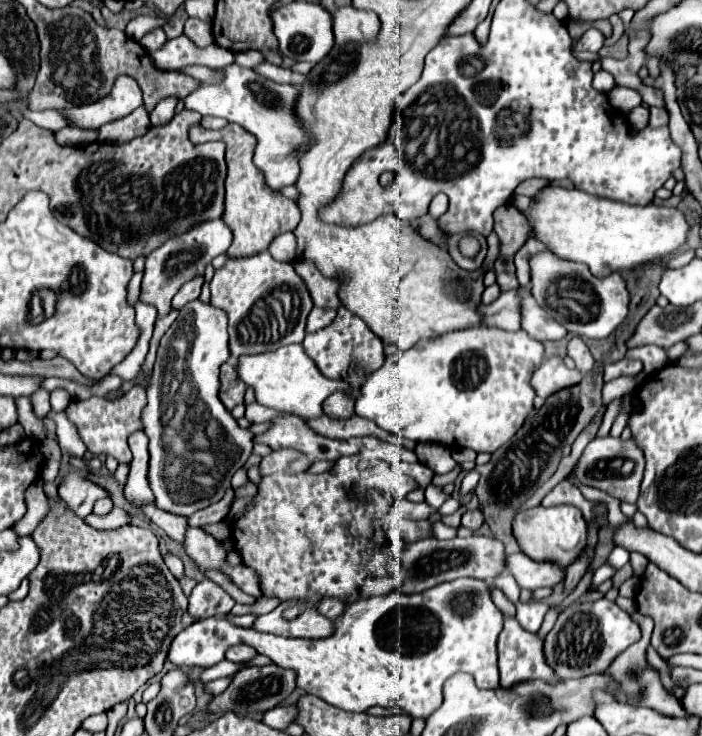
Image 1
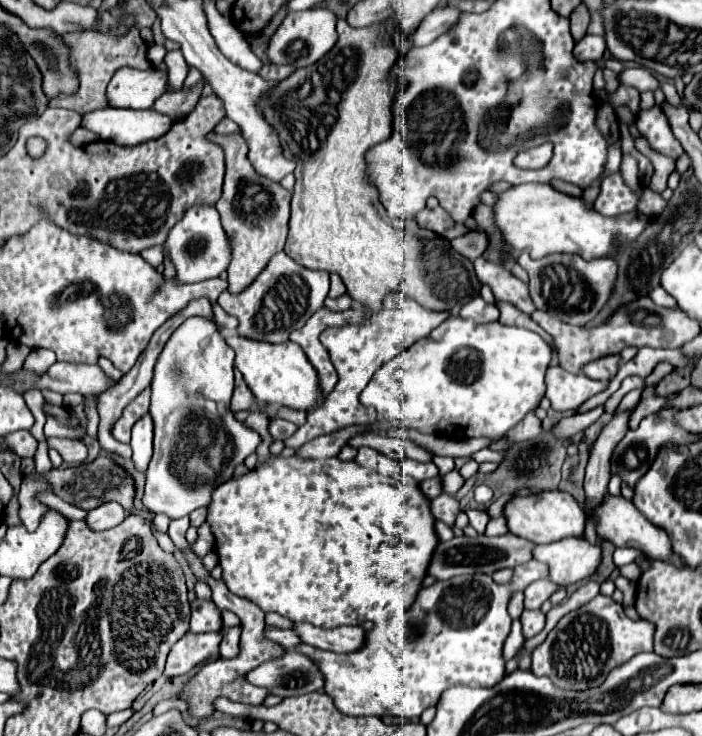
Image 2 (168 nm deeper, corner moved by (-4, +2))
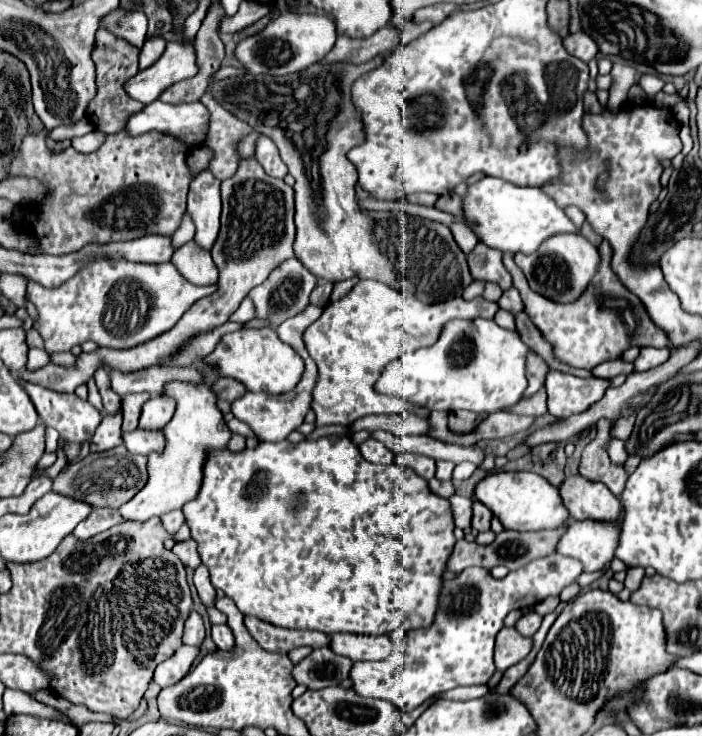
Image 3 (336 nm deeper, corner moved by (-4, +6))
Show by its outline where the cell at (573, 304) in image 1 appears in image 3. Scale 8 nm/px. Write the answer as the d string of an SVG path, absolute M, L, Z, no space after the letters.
M562 233L544 241L532 255L516 253L514 261L524 271L532 291L554 303L574 303L578 297L582 297L582 291L586 291L586 287L594 279L600 263L600 253L586 237Z

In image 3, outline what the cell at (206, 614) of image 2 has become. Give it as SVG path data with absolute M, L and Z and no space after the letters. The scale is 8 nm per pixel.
M190 611L190 617L186 619L186 629L184 629L184 643L188 645L200 645L204 641L204 621L198 611Z

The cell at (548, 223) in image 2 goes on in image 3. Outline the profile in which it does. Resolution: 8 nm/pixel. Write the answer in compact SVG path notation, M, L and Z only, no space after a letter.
M484 177L468 187L462 207L464 217L470 221L470 229L478 235L478 239L500 251L534 253L546 239L550 239L550 235L580 235L580 229L568 219L564 209L558 207L558 203L554 203L554 199L550 199L550 195L546 195L540 187L520 187L504 179Z

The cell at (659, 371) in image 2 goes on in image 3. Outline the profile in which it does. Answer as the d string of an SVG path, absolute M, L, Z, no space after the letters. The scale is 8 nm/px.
M550 371L544 383L548 391L548 411L556 419L566 419L574 413L586 411L586 407L599 401L610 387L608 379L580 378L560 371Z

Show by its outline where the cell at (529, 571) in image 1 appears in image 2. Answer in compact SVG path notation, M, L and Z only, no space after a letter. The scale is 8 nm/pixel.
M570 537L560 543L538 545L534 557L550 567L550 581L570 585L596 573L602 561L602 545L588 543L584 537Z

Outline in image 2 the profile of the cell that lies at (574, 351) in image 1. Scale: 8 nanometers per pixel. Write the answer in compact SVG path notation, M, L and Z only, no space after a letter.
M620 355L596 359L584 367L584 375L590 379L598 379L598 381L610 381L618 371L618 363L620 363Z

